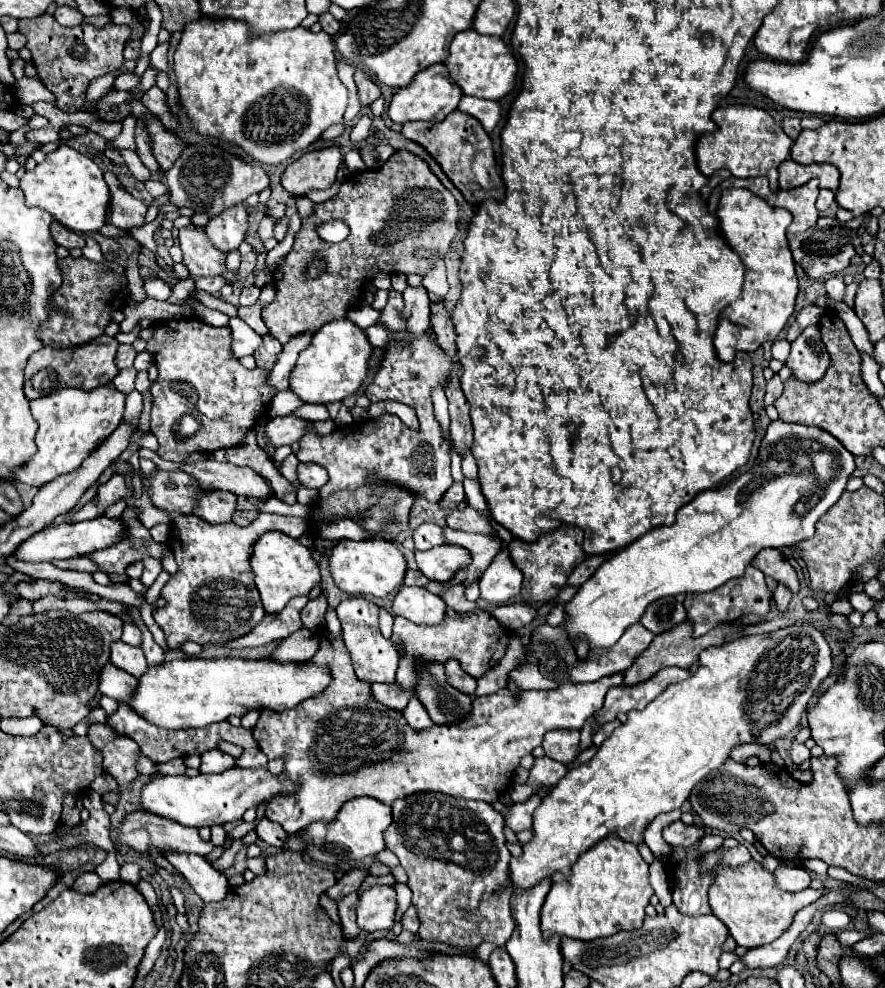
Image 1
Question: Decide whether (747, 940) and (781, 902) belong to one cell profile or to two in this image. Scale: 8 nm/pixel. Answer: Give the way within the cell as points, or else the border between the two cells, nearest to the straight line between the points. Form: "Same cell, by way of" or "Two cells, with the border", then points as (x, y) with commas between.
Same cell, by way of (762, 920)

